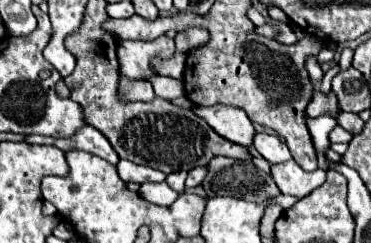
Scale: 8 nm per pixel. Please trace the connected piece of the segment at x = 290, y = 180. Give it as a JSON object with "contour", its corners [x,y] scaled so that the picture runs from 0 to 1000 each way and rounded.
{"contour":[[[779,658],[768,675],[730,683],[730,724],[763,798],[822,815],[876,749],[881,708],[865,691],[854,691],[849,708],[817,708],[817,691],[806,691],[790,658]]]}

